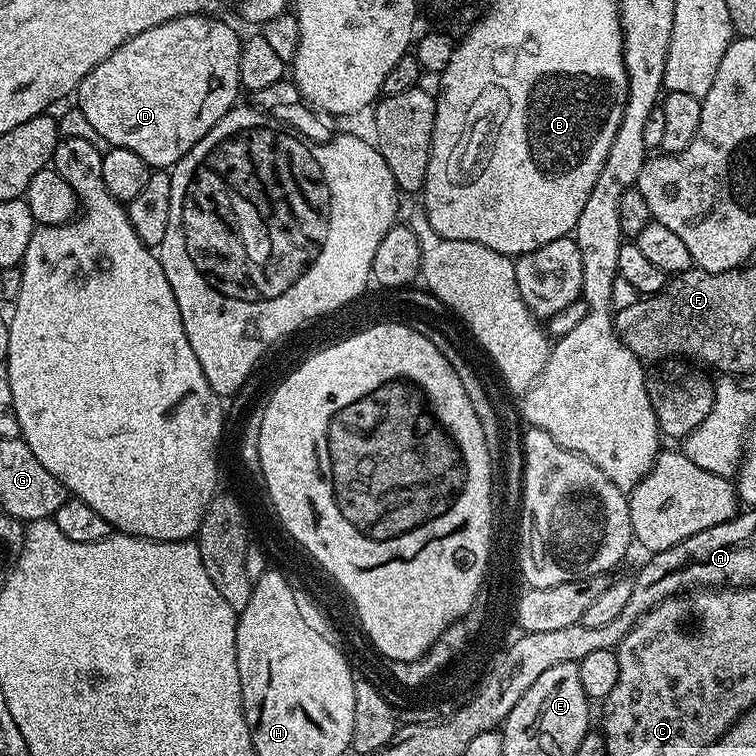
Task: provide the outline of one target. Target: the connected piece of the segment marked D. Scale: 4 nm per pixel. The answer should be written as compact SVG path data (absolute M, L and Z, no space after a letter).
M208 14L183 16L182 18L174 18L170 22L162 22L162 26L142 30L142 34L134 34L134 38L130 38L125 44L118 46L118 50L114 50L114 54L110 54L110 58L98 62L98 66L94 66L94 70L90 70L90 74L86 74L86 78L82 78L82 82L76 88L74 93L75 103L78 105L80 112L86 114L90 126L94 126L94 130L98 130L98 134L102 134L102 138L106 138L106 142L110 142L113 148L134 150L134 154L138 154L138 158L142 158L142 162L146 162L149 169L171 169L173 164L177 164L234 107L237 103L236 95L241 95L238 58L240 57L242 36L239 36L226 21L211 20L212 18Z

